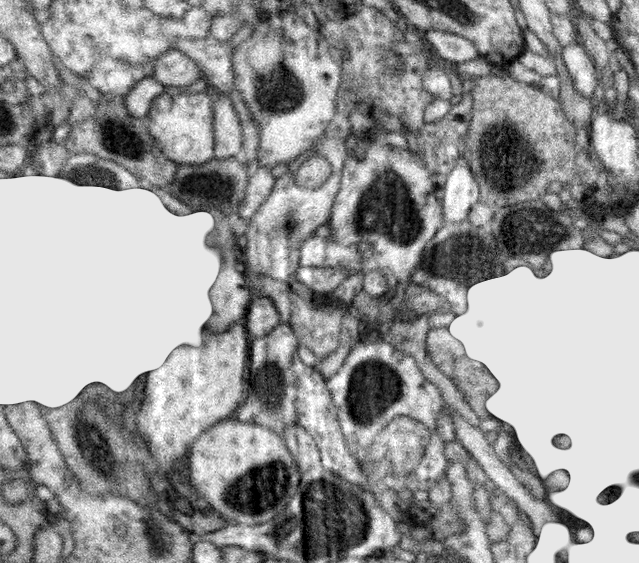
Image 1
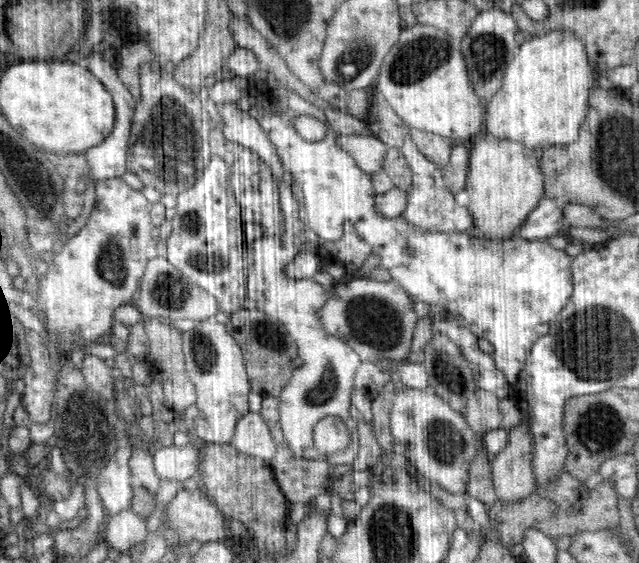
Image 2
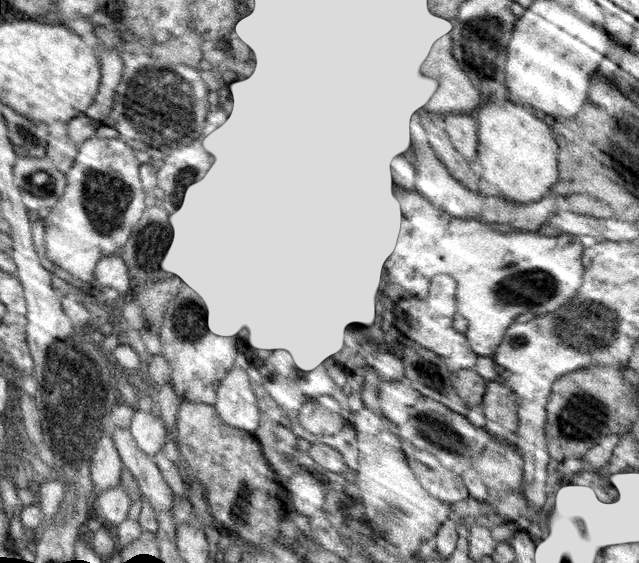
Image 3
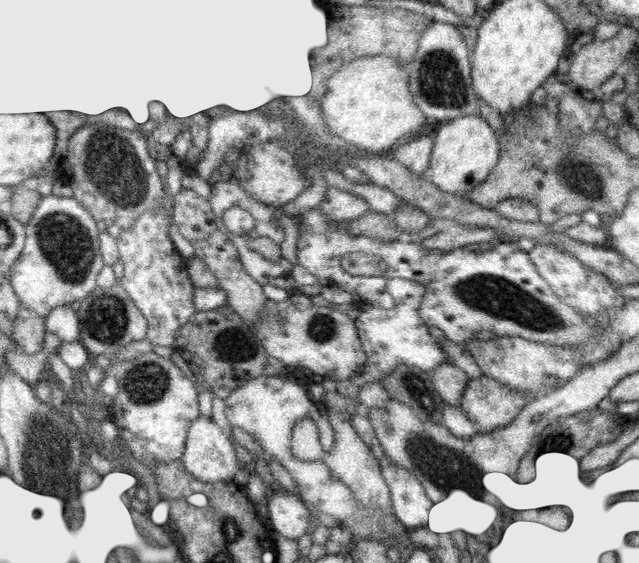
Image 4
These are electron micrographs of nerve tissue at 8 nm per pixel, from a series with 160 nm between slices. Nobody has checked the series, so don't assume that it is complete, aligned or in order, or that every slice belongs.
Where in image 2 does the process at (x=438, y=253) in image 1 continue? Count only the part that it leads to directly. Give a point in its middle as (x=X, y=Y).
(x=207, y=243)

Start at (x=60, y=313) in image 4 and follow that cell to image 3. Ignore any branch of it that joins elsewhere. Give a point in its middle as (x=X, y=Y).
(x=111, y=272)

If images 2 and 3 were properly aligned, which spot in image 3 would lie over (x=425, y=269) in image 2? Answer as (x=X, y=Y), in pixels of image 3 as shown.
(x=419, y=252)

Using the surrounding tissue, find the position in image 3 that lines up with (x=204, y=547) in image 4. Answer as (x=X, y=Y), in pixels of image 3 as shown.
(x=223, y=496)

